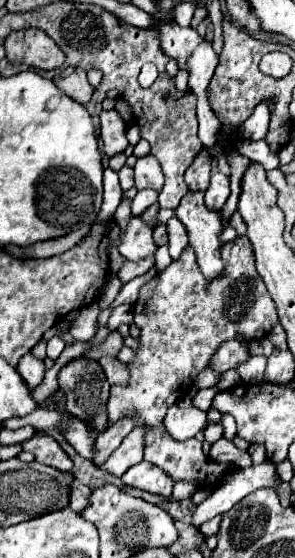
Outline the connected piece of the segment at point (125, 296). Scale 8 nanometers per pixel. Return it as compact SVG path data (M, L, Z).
M154 267L153 269L150 269L146 274L136 277L126 283L113 303L110 305L110 308L113 309L119 305L122 304L131 304L133 305L136 300L138 299L138 292L140 288L147 283L151 278L155 277L157 274L157 270Z

